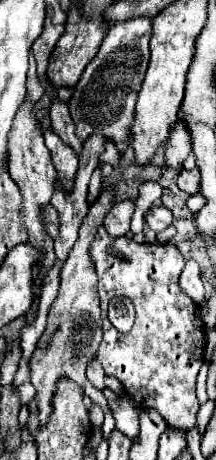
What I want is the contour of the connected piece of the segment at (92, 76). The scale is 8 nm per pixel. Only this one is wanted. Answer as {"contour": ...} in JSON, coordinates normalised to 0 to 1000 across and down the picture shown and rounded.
{"contour":[[[625,35],[569,48],[532,48],[505,61],[449,122],[384,152],[384,165],[319,217],[329,257],[356,274],[356,296],[375,304],[394,304],[421,291],[468,291],[514,300],[551,330],[579,330],[597,322],[597,283],[616,270],[625,217],[690,139],[699,61],[699,35]]]}

